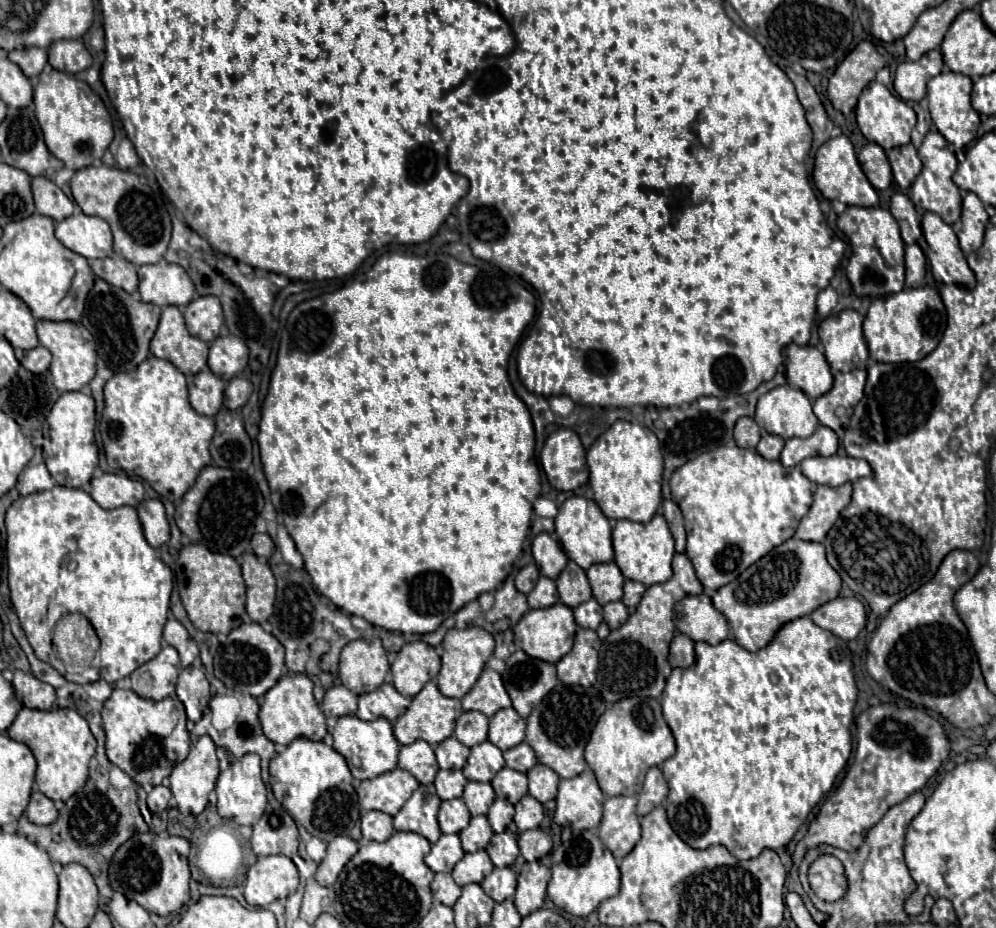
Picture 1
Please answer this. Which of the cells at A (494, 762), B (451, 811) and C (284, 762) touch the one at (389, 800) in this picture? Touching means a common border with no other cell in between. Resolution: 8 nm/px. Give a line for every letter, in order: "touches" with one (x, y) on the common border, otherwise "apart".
A: apart
B: apart
C: touches (358, 800)

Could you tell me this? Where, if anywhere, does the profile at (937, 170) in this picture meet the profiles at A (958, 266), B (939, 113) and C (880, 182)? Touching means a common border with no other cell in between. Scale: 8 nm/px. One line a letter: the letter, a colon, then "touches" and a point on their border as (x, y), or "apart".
A: touches (939, 216)
B: touches (945, 138)
C: apart

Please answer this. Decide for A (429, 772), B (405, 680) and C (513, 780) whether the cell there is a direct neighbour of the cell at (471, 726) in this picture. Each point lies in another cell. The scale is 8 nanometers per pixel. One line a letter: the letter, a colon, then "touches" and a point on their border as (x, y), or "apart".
A: apart
B: apart
C: apart

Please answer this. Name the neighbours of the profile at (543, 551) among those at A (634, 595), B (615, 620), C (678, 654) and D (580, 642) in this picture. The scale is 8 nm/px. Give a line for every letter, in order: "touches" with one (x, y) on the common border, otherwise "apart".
A: apart
B: apart
C: apart
D: apart

